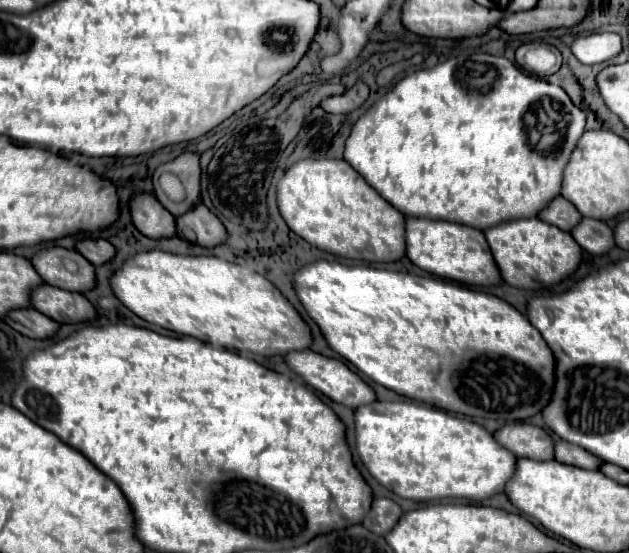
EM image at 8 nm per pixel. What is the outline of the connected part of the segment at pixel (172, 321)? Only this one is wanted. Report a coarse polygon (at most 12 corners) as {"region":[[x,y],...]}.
{"region":[[138,252],[108,278],[136,316],[216,348],[286,354],[310,328],[264,276]]}

